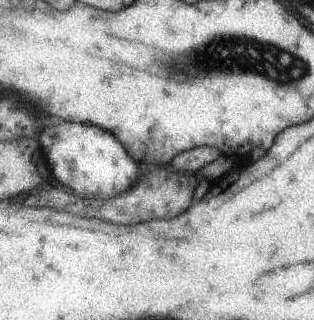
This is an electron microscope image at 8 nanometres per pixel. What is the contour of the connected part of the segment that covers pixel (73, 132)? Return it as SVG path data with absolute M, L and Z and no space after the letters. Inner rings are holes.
M59 123L41 131L40 149L53 171L53 177L79 195L115 197L137 183L143 167L129 155L121 143L107 131L85 123Z

